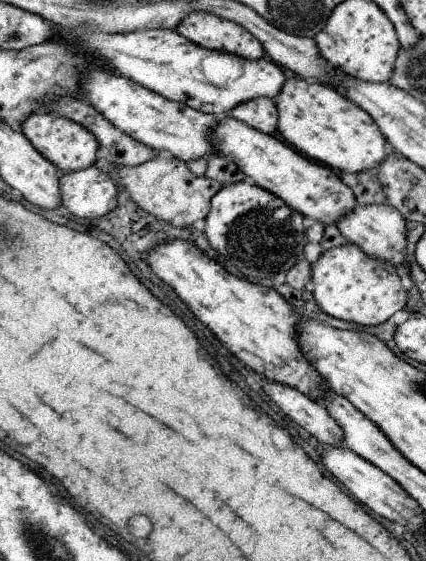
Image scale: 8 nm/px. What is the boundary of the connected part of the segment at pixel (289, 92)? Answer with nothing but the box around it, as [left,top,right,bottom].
[274,74,387,173]

